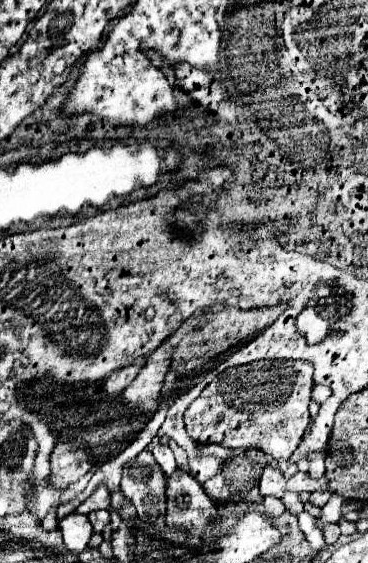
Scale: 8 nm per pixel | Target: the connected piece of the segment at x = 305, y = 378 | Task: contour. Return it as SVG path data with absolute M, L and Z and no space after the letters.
M255 361L217 375L185 411L189 437L227 447L251 445L267 455L289 459L309 425L313 367L307 361Z

